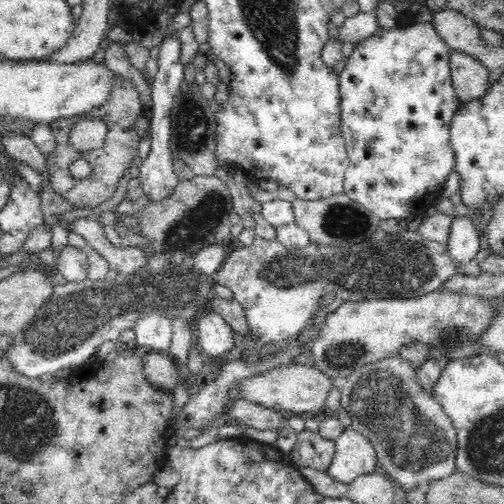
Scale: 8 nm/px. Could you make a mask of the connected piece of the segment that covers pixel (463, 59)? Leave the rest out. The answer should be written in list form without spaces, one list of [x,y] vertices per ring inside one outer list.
[[[451,50],[453,89],[462,102],[482,100],[491,92],[490,71],[479,59]]]

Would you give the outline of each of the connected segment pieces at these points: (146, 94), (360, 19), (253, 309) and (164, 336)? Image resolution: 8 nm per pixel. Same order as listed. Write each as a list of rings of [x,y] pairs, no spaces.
[[[110,42],[109,47],[105,51],[103,63],[108,68],[114,69],[119,78],[126,78],[132,82],[132,86],[139,93],[139,98],[144,109],[153,107],[153,99],[151,87],[144,78],[144,73],[132,64],[131,57],[128,58],[124,46],[120,42]]]
[[[359,11],[350,18],[345,18],[344,23],[338,28],[338,36],[335,41],[342,44],[357,44],[362,39],[378,32],[380,26],[377,22],[375,11]]]
[[[378,228],[366,241],[339,247],[310,243],[302,248],[286,248],[278,239],[254,238],[250,246],[233,245],[228,258],[220,270],[212,277],[213,282],[229,288],[233,299],[244,307],[246,319],[252,327],[250,340],[236,336],[236,348],[241,355],[262,350],[262,346],[275,344],[288,339],[309,326],[316,306],[328,294],[340,296],[340,300],[356,303],[362,300],[390,300],[419,297],[429,292],[440,291],[458,274],[461,264],[442,243],[426,240],[418,231],[402,230],[398,233],[384,234]]]
[[[150,314],[132,328],[138,350],[168,354],[173,340],[173,320],[161,314]]]

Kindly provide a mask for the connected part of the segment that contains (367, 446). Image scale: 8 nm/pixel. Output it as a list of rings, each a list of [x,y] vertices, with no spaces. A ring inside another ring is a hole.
[[[351,426],[344,429],[344,432],[335,440],[335,443],[336,452],[330,468],[327,469],[327,474],[333,479],[349,483],[356,480],[358,476],[378,471],[378,453],[372,441],[354,430]]]

